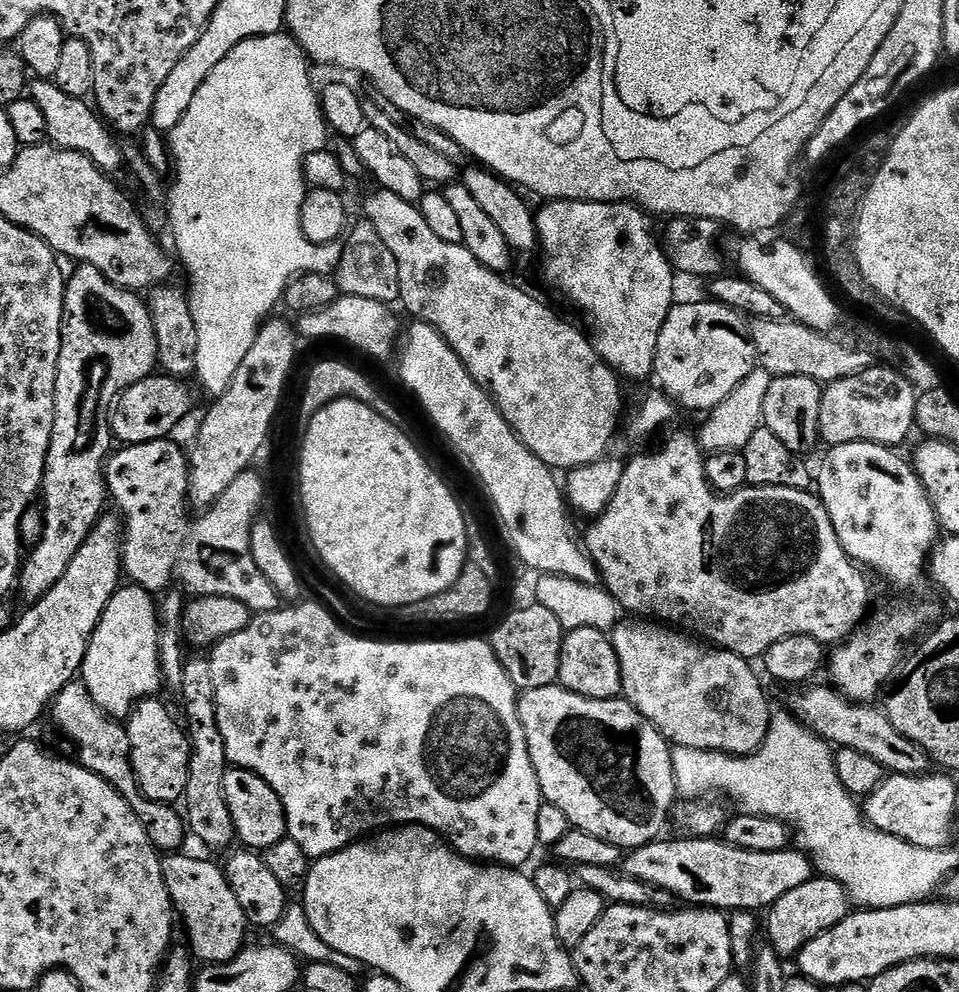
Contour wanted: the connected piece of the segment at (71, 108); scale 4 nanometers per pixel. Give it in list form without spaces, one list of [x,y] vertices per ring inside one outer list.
[[[39,78],[33,79],[27,85],[26,92],[36,103],[38,110],[42,110],[42,114],[46,117],[48,140],[55,147],[69,149],[71,152],[78,152],[90,157],[102,172],[110,176],[114,176],[114,173],[120,168],[123,169],[121,145],[116,144],[112,138],[113,133],[98,115],[97,109],[87,99],[66,94],[66,90],[62,90],[52,80]]]

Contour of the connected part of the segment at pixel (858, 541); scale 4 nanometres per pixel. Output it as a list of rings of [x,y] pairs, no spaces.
[[[846,442],[833,444],[827,451],[820,464],[820,476],[818,472],[814,484],[817,489],[820,487],[820,501],[826,506],[826,514],[830,514],[830,522],[834,522],[834,530],[848,557],[865,569],[873,568],[882,579],[893,580],[908,592],[922,587],[924,580],[926,584],[926,565],[938,543],[936,532],[939,533],[941,527],[936,521],[934,506],[916,476],[915,467],[886,444]]]

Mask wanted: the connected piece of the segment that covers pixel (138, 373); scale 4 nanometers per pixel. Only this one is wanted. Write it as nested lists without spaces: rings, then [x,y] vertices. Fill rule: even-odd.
[[[77,263],[73,268],[76,269],[72,277],[67,277],[64,286],[64,325],[60,328],[62,346],[54,382],[54,430],[42,481],[44,528],[39,540],[31,545],[29,552],[32,553],[29,556],[27,553],[18,577],[18,592],[28,602],[41,600],[58,582],[58,578],[66,574],[70,562],[74,562],[74,554],[78,554],[82,542],[86,542],[90,530],[100,521],[105,511],[104,500],[106,504],[106,465],[114,448],[110,413],[122,393],[131,384],[149,375],[158,364],[158,342],[147,303],[137,293],[126,292],[111,284],[101,272],[94,270],[94,266]]]

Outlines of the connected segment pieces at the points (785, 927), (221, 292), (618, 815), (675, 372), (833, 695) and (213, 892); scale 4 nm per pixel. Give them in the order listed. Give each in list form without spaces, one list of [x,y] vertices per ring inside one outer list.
[[[813,878],[802,882],[802,886],[790,890],[790,894],[782,894],[782,898],[778,898],[778,902],[774,902],[767,909],[768,936],[772,939],[769,940],[770,946],[781,958],[795,957],[806,946],[806,942],[838,926],[838,922],[842,922],[842,918],[846,918],[849,911],[848,890],[837,880]]]
[[[281,30],[281,31],[279,31],[279,32],[275,32],[275,33],[274,33],[274,34],[266,34],[266,35],[265,35],[265,36],[255,36],[255,37],[254,37],[254,38],[250,38],[250,39],[249,39],[249,40],[247,40],[247,41],[246,41],[246,42],[242,42],[242,43],[241,43],[241,44],[239,44],[239,45],[238,45],[238,46],[234,46],[234,50],[230,50],[230,54],[226,54],[226,58],[222,58],[222,62],[218,62],[218,66],[214,66],[214,70],[210,70],[210,78],[206,78],[206,82],[202,82],[202,86],[198,86],[198,94],[194,94],[194,102],[190,102],[190,110],[186,110],[186,114],[182,114],[182,122],[178,122],[178,126],[174,126],[174,128],[173,128],[173,129],[172,129],[172,131],[171,131],[171,132],[169,132],[169,133],[167,133],[167,136],[166,136],[166,140],[168,140],[168,148],[169,148],[169,150],[170,150],[170,151],[172,151],[172,160],[173,160],[173,162],[174,162],[174,163],[176,163],[176,181],[174,181],[174,182],[173,182],[173,184],[172,184],[172,193],[170,193],[170,194],[169,194],[169,196],[168,196],[168,224],[169,224],[169,226],[170,226],[170,227],[172,227],[172,236],[173,236],[173,238],[174,238],[174,239],[176,239],[176,252],[177,252],[177,253],[176,253],[176,252],[175,252],[175,255],[176,255],[176,256],[177,256],[177,257],[178,257],[178,260],[179,260],[179,256],[178,256],[178,255],[180,255],[180,260],[181,260],[181,262],[182,262],[182,263],[184,263],[184,268],[185,268],[185,270],[186,270],[186,271],[188,271],[188,276],[189,276],[189,280],[188,280],[188,284],[187,284],[187,283],[186,283],[186,295],[187,295],[187,298],[188,298],[188,301],[189,301],[189,302],[190,302],[190,314],[191,314],[191,315],[192,315],[192,317],[193,317],[193,318],[194,318],[194,330],[196,330],[196,331],[197,331],[197,336],[198,336],[198,358],[197,358],[197,359],[196,359],[196,371],[195,371],[195,373],[194,373],[194,376],[195,376],[195,379],[197,379],[197,378],[198,378],[198,379],[200,379],[200,384],[201,384],[201,386],[202,386],[202,387],[204,387],[204,388],[205,388],[205,390],[206,390],[206,391],[208,391],[208,392],[209,392],[209,394],[210,394],[210,395],[209,395],[209,397],[212,397],[212,398],[215,398],[215,397],[217,397],[217,396],[220,396],[220,395],[222,395],[222,393],[223,393],[223,392],[225,392],[225,390],[227,390],[227,389],[228,389],[228,387],[229,387],[229,386],[230,386],[230,382],[234,382],[234,374],[238,374],[238,366],[242,366],[242,362],[243,362],[243,361],[244,361],[244,360],[245,360],[245,358],[246,358],[246,354],[247,354],[247,352],[248,352],[248,351],[250,351],[250,346],[254,346],[254,338],[255,338],[255,337],[256,337],[256,336],[257,336],[257,334],[258,334],[258,333],[260,333],[260,326],[261,326],[261,324],[263,324],[263,323],[265,323],[265,321],[267,321],[267,320],[268,320],[268,319],[269,319],[269,317],[271,317],[271,316],[272,316],[272,315],[273,315],[273,312],[272,312],[272,307],[274,307],[274,306],[275,306],[275,304],[277,304],[277,305],[279,305],[279,304],[280,304],[280,303],[281,303],[281,301],[283,301],[283,299],[284,299],[284,291],[285,291],[285,290],[287,290],[287,288],[288,288],[288,284],[289,284],[289,282],[290,282],[290,281],[292,281],[292,280],[295,280],[295,279],[296,279],[296,277],[297,277],[297,276],[303,276],[303,275],[304,275],[304,273],[306,273],[306,272],[309,272],[309,273],[310,273],[310,274],[322,274],[322,275],[323,275],[323,276],[327,276],[327,275],[329,275],[329,274],[332,274],[332,273],[335,273],[335,270],[336,270],[336,267],[338,267],[338,266],[339,266],[339,264],[340,264],[340,259],[341,259],[341,258],[342,258],[342,254],[343,254],[343,253],[344,253],[344,246],[343,246],[343,243],[341,243],[341,241],[340,241],[340,240],[335,240],[335,241],[334,241],[334,242],[330,242],[330,243],[329,243],[329,244],[315,244],[315,243],[314,243],[314,242],[310,242],[310,241],[309,241],[309,240],[308,240],[308,239],[307,239],[307,238],[306,238],[306,234],[302,234],[302,202],[303,202],[303,201],[304,201],[304,193],[305,193],[305,191],[306,191],[306,181],[305,181],[305,178],[304,178],[304,159],[306,159],[306,158],[307,158],[307,156],[309,156],[309,155],[310,155],[310,154],[314,154],[314,153],[315,153],[315,152],[323,152],[323,151],[325,151],[325,149],[327,149],[327,148],[328,148],[328,147],[329,147],[329,144],[330,144],[330,129],[329,129],[329,126],[328,126],[328,124],[327,124],[327,123],[326,123],[326,121],[324,121],[324,112],[323,112],[323,110],[321,110],[321,108],[320,108],[320,97],[319,97],[319,95],[318,95],[318,88],[315,88],[315,86],[314,86],[314,85],[312,85],[312,76],[311,76],[311,74],[310,74],[310,73],[308,73],[308,67],[310,67],[310,61],[309,61],[309,59],[308,59],[308,57],[307,57],[307,56],[305,56],[305,55],[304,55],[304,50],[303,50],[303,48],[301,48],[301,46],[300,46],[300,44],[299,44],[299,43],[298,43],[298,42],[297,42],[297,41],[296,41],[296,37],[295,37],[295,36],[293,36],[293,35],[291,35],[291,34],[289,34],[289,33],[288,33],[288,32],[287,32],[287,31],[284,31],[284,30]]]
[[[555,683],[538,690],[520,692],[518,714],[530,758],[538,774],[541,797],[558,806],[575,831],[590,834],[615,848],[631,850],[652,843],[670,824],[678,800],[672,748],[664,735],[627,700],[586,698]]]
[[[680,304],[670,310],[666,322],[662,326],[662,334],[658,334],[658,350],[656,351],[655,379],[660,379],[659,387],[669,400],[681,409],[689,408],[692,412],[707,414],[717,408],[735,388],[758,367],[756,346],[747,335],[732,328],[738,319],[735,308],[727,304]]]
[[[831,686],[807,688],[800,690],[805,692],[800,692],[793,698],[790,711],[811,732],[815,732],[837,749],[844,748],[840,750],[874,758],[895,775],[921,775],[929,771],[928,756],[918,745],[898,734],[881,709],[866,704],[853,704]]]
[[[168,854],[161,859],[162,878],[166,882],[166,890],[172,899],[172,907],[184,919],[184,932],[188,935],[188,944],[192,947],[191,955],[201,961],[204,966],[228,964],[245,947],[244,935],[250,932],[250,925],[242,906],[238,906],[238,898],[234,898],[234,890],[228,885],[225,869],[208,860],[199,860],[196,856],[185,854]]]

